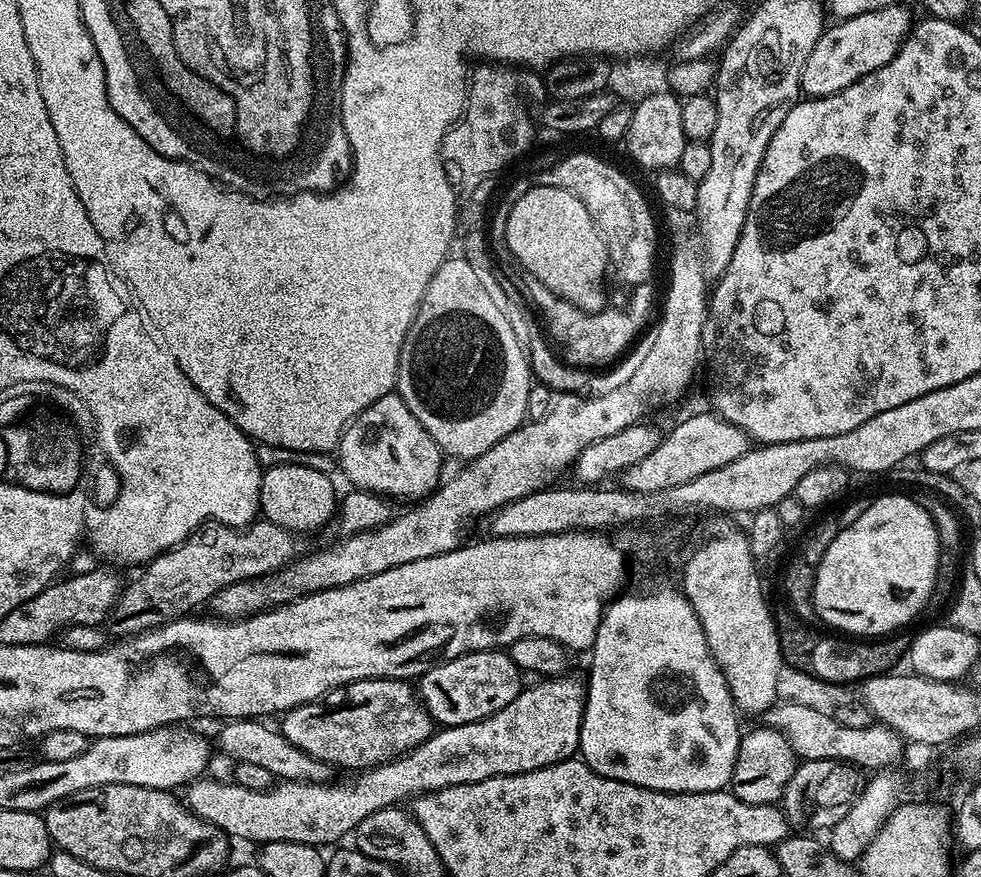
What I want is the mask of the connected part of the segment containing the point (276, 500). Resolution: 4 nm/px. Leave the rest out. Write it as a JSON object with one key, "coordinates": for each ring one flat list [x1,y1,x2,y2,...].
{"coordinates":[[275,464,272,468,263,469,260,477,259,507,263,519,287,528,296,534,300,533,299,531,306,531,307,528,318,527,331,512,333,515,338,508,338,492,336,496,336,488,332,485,332,478,329,473,310,470,306,466,298,466,297,464]]}

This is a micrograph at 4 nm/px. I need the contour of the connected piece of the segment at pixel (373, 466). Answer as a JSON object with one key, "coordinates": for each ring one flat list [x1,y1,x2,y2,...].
{"coordinates":[[395,394,378,398,378,402,371,404,344,429,339,452,338,468,344,471,345,478,352,483,349,484,351,487,375,492,385,498,427,493,441,479,440,447,434,438,430,438,426,426,410,414,410,406,406,406,406,402]]}

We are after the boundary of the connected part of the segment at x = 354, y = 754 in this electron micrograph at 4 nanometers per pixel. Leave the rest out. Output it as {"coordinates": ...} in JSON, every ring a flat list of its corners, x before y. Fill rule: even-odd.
{"coordinates":[[403,679,390,680,356,680,352,684,345,684,343,688,333,688,319,700,312,700,309,704,298,704,295,708,283,713,278,731,284,735,298,750,307,756,325,760,329,766,341,764,351,770,372,768,376,764,385,764,387,760,394,760,404,755,412,748,427,740,434,731,434,721,429,716,424,705,420,703,413,685]]}

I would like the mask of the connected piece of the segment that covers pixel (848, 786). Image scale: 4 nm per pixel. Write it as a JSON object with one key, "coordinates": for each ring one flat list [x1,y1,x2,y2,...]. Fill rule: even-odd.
{"coordinates":[[806,760,796,765,796,772,784,787,782,807,789,825,800,830,831,830,848,813,862,787,862,772,855,764,842,760]]}

